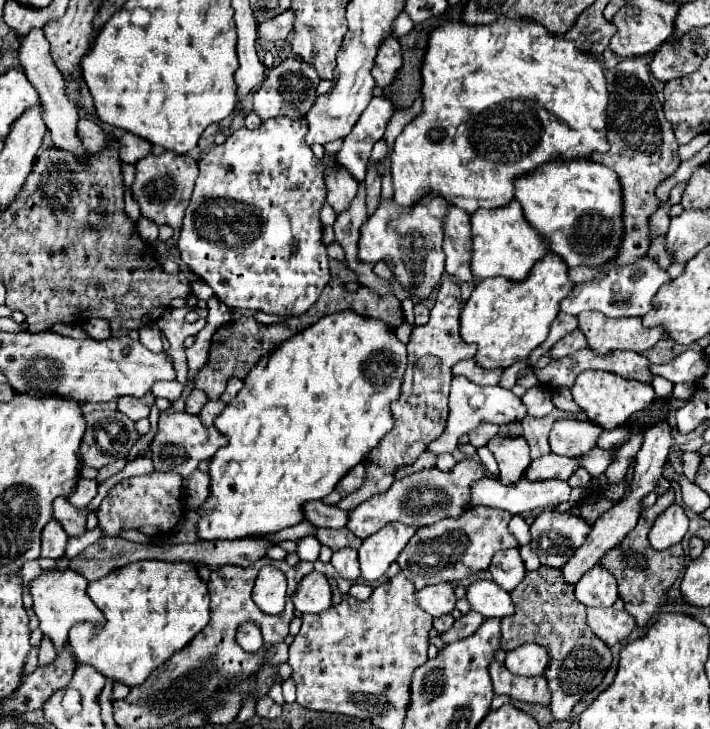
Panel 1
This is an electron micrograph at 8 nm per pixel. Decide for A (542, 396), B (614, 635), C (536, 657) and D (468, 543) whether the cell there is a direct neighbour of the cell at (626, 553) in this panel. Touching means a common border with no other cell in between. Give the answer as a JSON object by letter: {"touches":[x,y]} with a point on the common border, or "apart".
{"A":"apart","B":{"touches":[631,615]},"C":"apart","D":"apart"}

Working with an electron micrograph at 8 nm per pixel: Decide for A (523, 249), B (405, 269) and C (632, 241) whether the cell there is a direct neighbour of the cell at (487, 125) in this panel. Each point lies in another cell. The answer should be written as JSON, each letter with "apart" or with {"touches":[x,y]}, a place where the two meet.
{"A":{"touches":[493,207]},"B":{"touches":[418,201]},"C":{"touches":[605,118]}}

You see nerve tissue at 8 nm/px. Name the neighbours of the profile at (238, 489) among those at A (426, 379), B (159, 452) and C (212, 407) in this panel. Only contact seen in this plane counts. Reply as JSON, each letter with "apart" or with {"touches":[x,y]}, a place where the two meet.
{"A":{"touches":[390,430]},"B":{"touches":[222,446]},"C":{"touches":[218,414]}}

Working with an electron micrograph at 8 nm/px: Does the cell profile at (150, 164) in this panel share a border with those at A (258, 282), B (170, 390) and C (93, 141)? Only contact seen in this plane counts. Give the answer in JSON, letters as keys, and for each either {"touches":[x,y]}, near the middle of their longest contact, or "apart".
{"A":{"touches":[191,193]},"B":"apart","C":"apart"}

